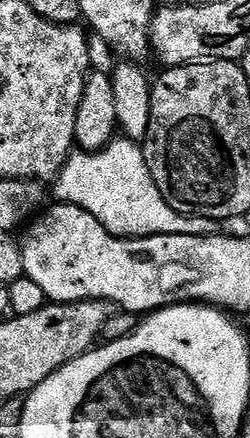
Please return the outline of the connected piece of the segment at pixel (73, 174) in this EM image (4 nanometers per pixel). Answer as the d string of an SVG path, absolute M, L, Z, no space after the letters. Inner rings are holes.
M114 138L110 140L105 148L99 152L82 152L80 150L70 153L69 159L66 160L61 172L57 177L54 186L57 194L56 199L63 204L74 204L83 210L87 210L87 214L91 214L91 218L99 218L99 222L114 236L162 236L163 234L175 234L176 236L215 236L219 232L219 224L216 220L208 220L207 218L199 218L198 216L184 216L175 210L171 210L171 206L167 206L167 202L163 198L163 194L159 194L159 186L155 186L155 182L151 178L151 170L147 170L145 165L145 153L142 145L136 140L128 138Z

